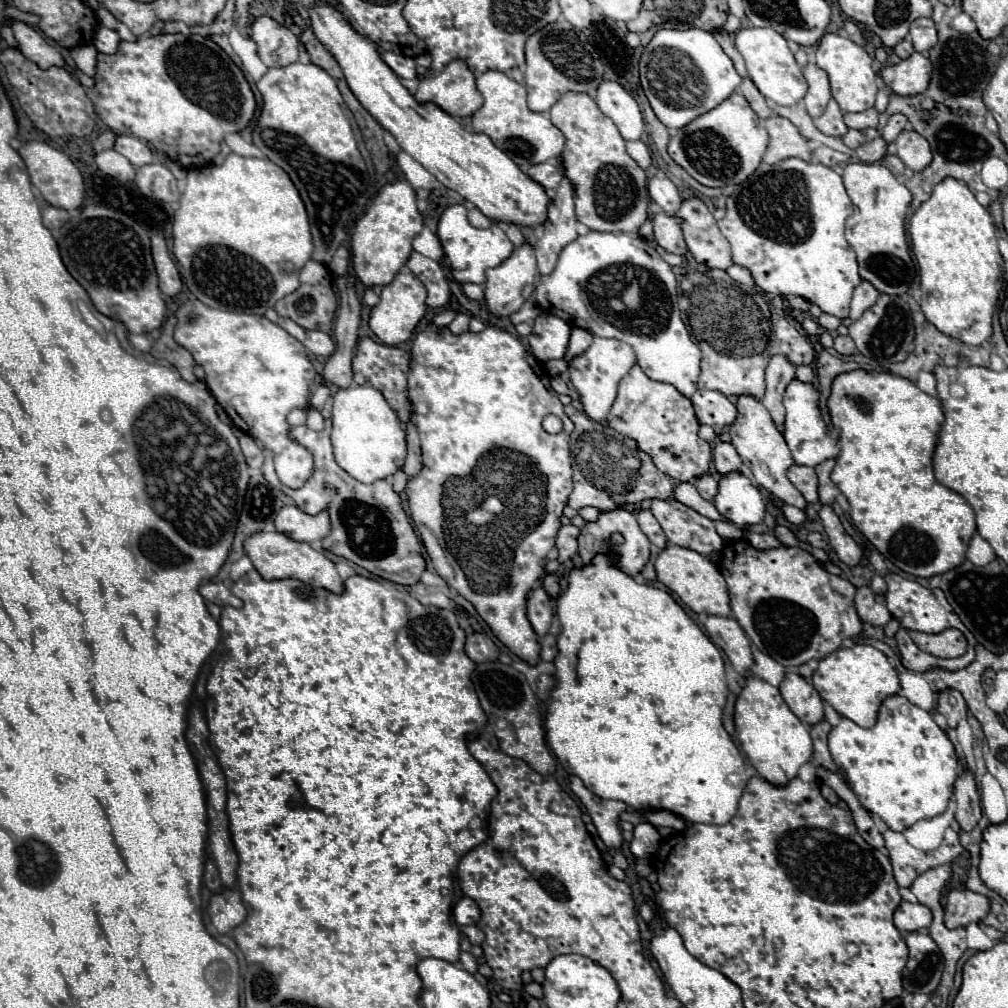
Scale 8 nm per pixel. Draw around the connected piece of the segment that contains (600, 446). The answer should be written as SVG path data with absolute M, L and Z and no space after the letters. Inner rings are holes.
M566 405L564 413L574 423L574 431L570 437L570 451L574 453L572 455L574 491L568 499L568 505L572 509L590 505L600 511L608 511L608 509L616 509L624 503L640 503L644 499L668 499L672 495L674 485L670 485L670 483L664 485L664 481L668 481L668 479L662 479L660 481L662 485L652 485L650 479L638 477L638 469L640 469L642 461L638 459L638 453L636 453L632 441L622 437L608 425L592 421L590 417L580 413L572 405Z

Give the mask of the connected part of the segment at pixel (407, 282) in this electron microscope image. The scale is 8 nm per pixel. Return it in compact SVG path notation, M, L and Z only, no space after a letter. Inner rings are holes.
M404 269L394 277L394 281L390 285L382 287L380 303L372 309L368 325L382 343L398 345L398 343L410 339L410 335L414 333L414 329L420 323L420 319L424 317L424 313L426 313L426 287L414 273L410 273L410 269Z

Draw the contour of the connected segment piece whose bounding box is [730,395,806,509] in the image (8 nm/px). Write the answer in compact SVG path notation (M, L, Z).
M740 395L736 399L736 409L738 409L738 417L730 425L732 445L736 447L738 455L746 463L746 467L752 471L754 481L758 485L762 485L764 489L768 489L778 499L782 499L784 503L794 505L798 509L806 509L806 501L804 501L802 493L786 477L788 467L794 465L794 459L790 455L790 449L788 449L782 433L776 429L770 413L766 413L766 407L758 399L754 399L750 395Z

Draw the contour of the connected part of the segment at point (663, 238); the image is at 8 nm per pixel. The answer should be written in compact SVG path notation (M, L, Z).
M662 211L654 215L652 223L654 223L654 237L658 245L662 245L666 251L676 255L688 253L686 241L682 237L682 221L678 221L678 217Z

